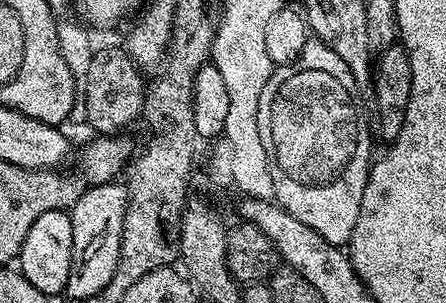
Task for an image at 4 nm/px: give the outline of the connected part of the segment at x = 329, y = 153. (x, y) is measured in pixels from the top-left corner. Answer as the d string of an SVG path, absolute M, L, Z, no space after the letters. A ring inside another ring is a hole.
M308 38L296 60L292 60L288 64L281 64L273 71L266 86L262 86L262 98L258 98L258 135L262 137L262 147L266 150L270 178L274 178L275 203L285 208L298 222L302 222L302 226L310 226L310 230L314 230L314 234L320 234L322 238L326 238L326 242L341 246L347 245L354 234L354 222L358 222L358 210L362 210L362 190L366 190L368 170L374 163L372 138L368 134L368 124L364 121L364 112L360 109L359 95L361 96L361 93L354 82L354 76L350 74L350 70L346 70L346 64L342 62L342 58L338 58L338 54L334 54L334 50L330 50L330 46L326 46L321 40Z

